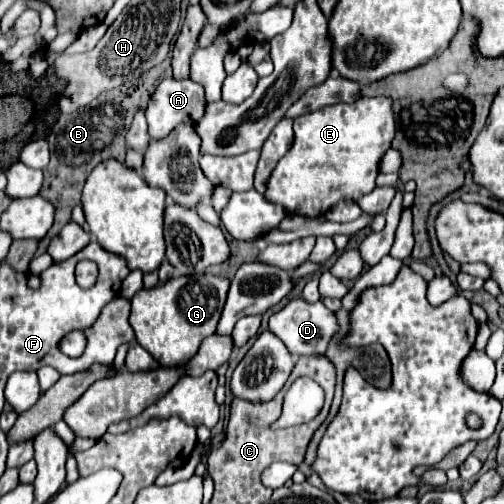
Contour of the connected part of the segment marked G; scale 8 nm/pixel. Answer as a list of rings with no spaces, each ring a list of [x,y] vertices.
[[[203,272],[199,276],[175,276],[155,288],[139,290],[131,300],[129,324],[135,330],[137,342],[161,362],[161,366],[175,366],[189,362],[197,354],[203,338],[215,332],[221,310],[225,306],[229,278]]]

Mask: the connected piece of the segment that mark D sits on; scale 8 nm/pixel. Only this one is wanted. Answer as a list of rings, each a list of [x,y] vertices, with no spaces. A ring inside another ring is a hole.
[[[303,298],[289,300],[279,312],[271,314],[269,318],[269,330],[287,346],[291,354],[325,354],[325,346],[333,340],[337,334],[335,316],[331,310],[327,310],[321,302],[307,304]]]

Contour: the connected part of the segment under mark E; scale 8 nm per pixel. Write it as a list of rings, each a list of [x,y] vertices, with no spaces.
[[[377,96],[377,98],[359,98],[353,104],[333,104],[303,114],[293,122],[293,130],[295,130],[293,146],[275,166],[265,190],[265,200],[281,206],[287,214],[317,218],[323,216],[339,200],[357,202],[363,194],[369,194],[369,190],[377,186],[375,178],[379,174],[379,162],[383,154],[391,148],[391,140],[395,136],[393,102],[391,98]]]

